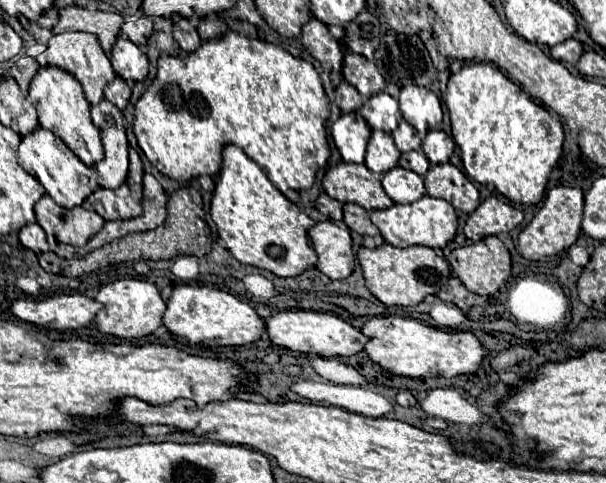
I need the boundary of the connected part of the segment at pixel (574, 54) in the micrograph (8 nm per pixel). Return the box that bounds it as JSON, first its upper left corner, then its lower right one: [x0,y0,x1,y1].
[551,38,583,64]

